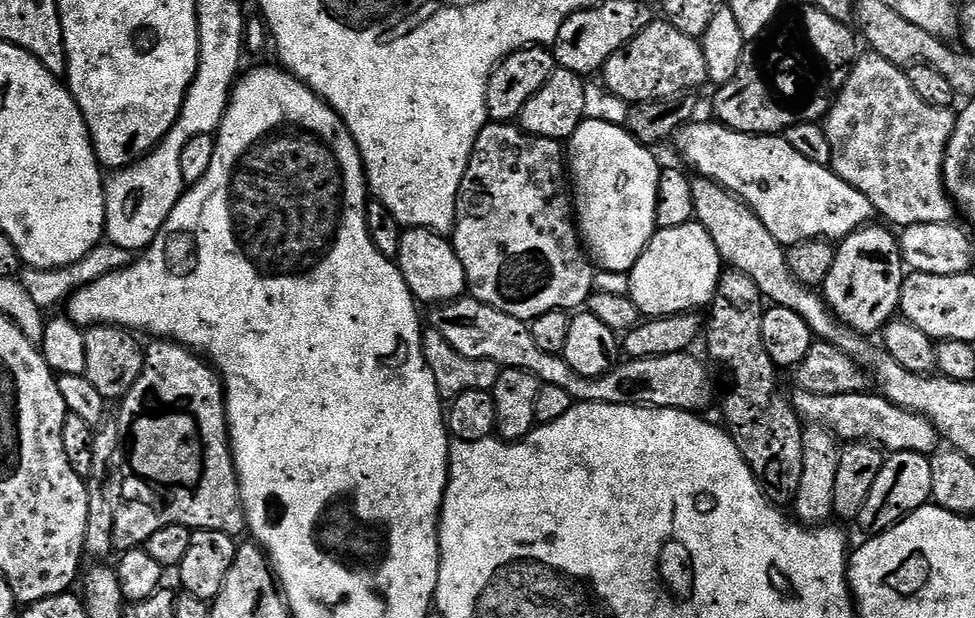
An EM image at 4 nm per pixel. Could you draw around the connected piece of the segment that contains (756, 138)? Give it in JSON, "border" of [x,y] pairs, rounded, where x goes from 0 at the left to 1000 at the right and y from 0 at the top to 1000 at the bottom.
{"border":[[[742,197],[714,199],[707,199],[695,215],[697,246],[706,257],[705,270],[715,286],[739,298],[748,311],[758,317],[764,330],[775,341],[777,353],[786,366],[786,372],[794,379],[799,395],[811,398],[823,395],[828,388],[843,387],[861,392],[873,375],[881,375],[893,358],[890,354],[896,350],[894,328],[892,320],[888,320],[888,314],[876,307],[876,301],[872,301],[858,285],[852,270],[844,272],[823,256],[823,249],[818,249],[818,243],[814,243],[814,236],[810,236],[810,230],[806,230],[803,218],[758,214]]]}

